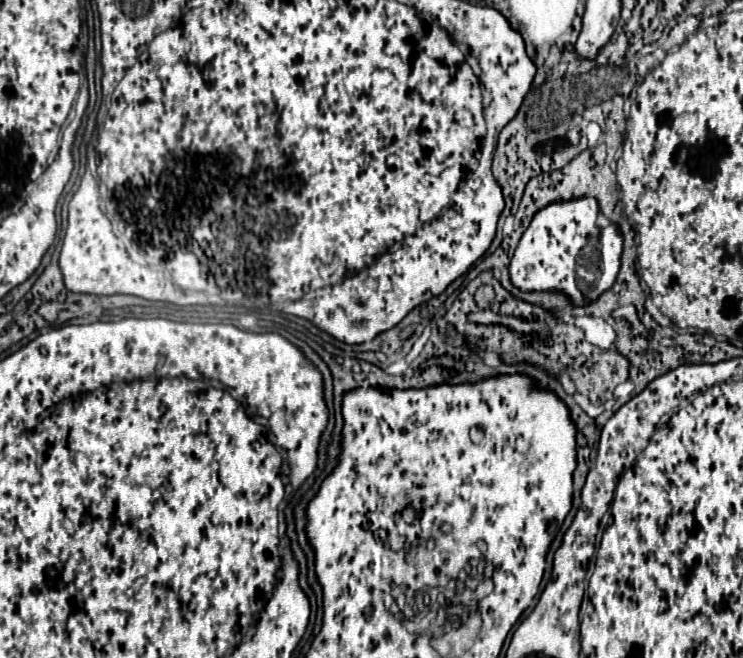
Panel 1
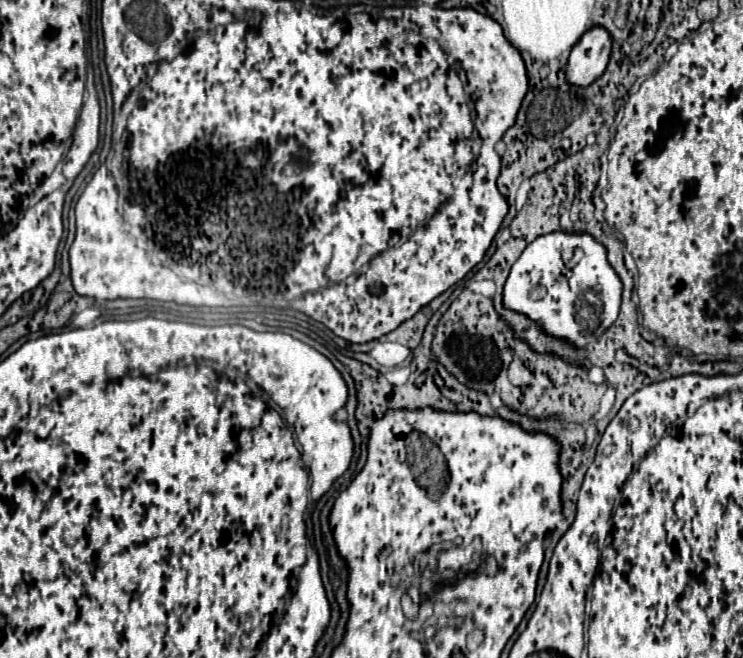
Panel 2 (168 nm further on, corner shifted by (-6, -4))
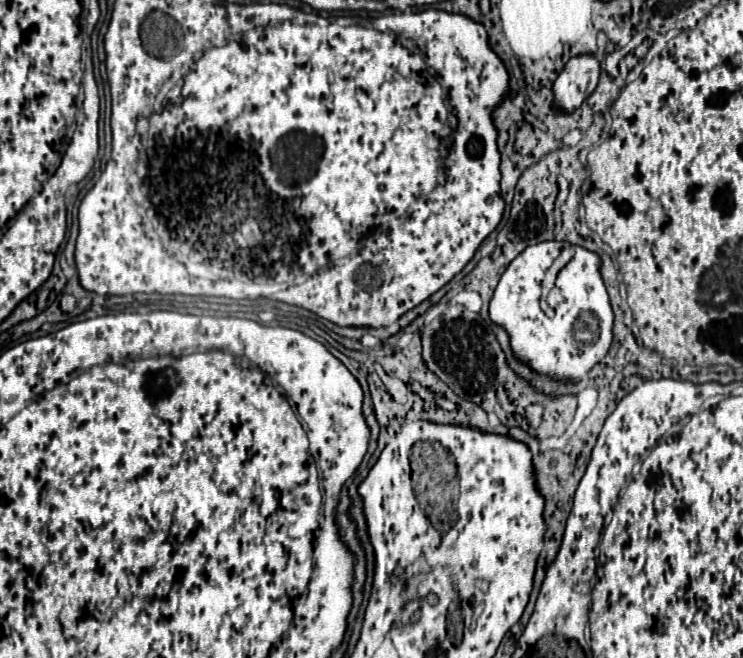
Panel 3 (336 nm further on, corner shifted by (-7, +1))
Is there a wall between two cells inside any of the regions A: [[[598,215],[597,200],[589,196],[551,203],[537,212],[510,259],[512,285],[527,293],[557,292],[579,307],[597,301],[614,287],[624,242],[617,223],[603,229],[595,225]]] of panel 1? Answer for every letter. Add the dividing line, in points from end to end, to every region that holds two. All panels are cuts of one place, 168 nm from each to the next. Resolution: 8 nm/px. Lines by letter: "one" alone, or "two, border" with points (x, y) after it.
A: one

